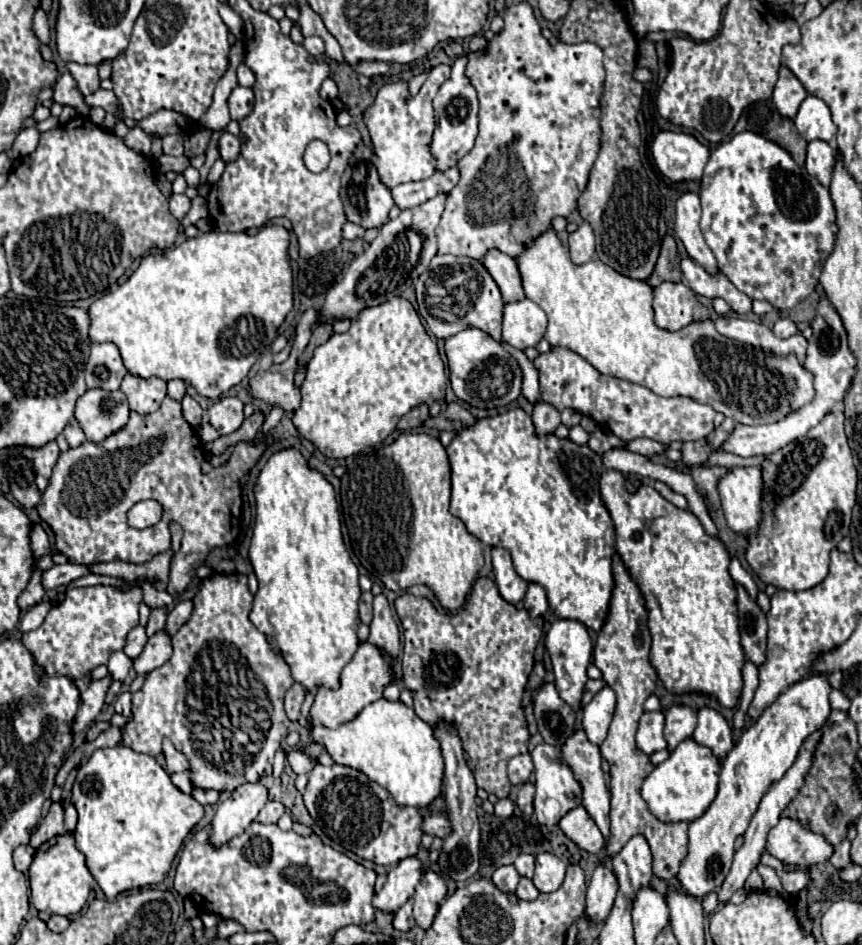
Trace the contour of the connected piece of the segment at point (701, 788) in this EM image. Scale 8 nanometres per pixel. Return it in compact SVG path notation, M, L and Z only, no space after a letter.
M686 738L676 746L676 750L670 752L670 758L658 764L644 780L642 798L646 800L652 814L656 814L662 822L692 822L702 816L714 800L720 770L722 764L710 748L698 744L694 738Z

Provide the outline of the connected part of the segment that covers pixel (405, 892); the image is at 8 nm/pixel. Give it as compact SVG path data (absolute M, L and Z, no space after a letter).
M412 856L398 862L396 868L388 872L384 888L376 894L372 905L384 912L396 912L408 898L414 896L414 888L422 876L422 860Z

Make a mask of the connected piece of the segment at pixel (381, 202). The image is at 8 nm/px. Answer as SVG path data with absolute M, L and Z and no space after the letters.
M360 140L360 144L354 148L348 166L342 174L342 188L340 188L340 198L344 202L344 210L350 222L360 224L364 228L372 228L372 226L382 226L388 220L388 212L394 206L394 200L390 196L390 190L382 184L378 170L376 170L376 152L372 146L364 144Z

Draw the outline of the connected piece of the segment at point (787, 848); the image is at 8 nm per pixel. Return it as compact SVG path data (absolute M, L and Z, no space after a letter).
M780 818L780 822L774 828L770 828L770 832L768 832L768 840L766 840L764 852L770 854L770 856L774 856L774 858L778 858L788 868L798 868L800 866L800 868L808 870L814 864L826 862L832 856L832 846L820 834L814 834L814 832L804 830L796 820Z

